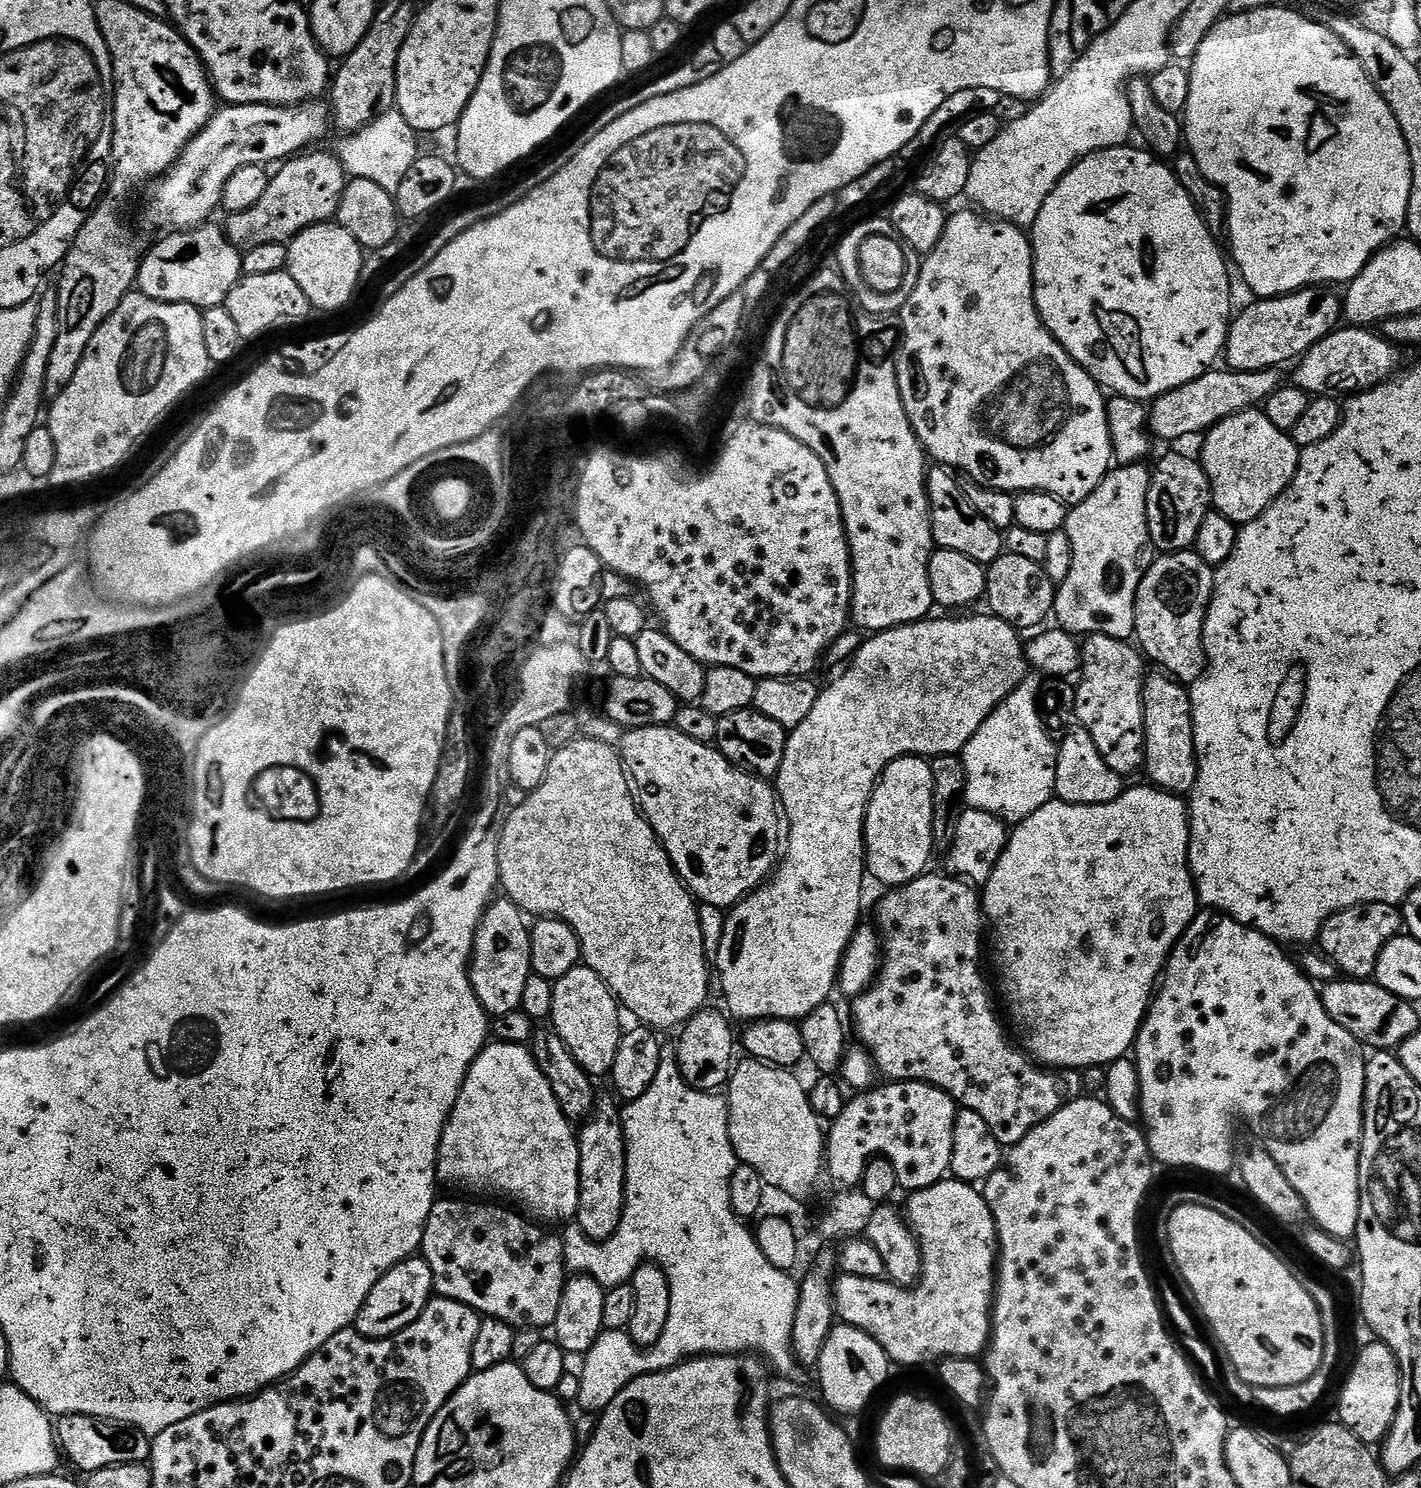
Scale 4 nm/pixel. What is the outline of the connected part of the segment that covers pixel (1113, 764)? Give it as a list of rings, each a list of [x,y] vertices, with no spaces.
[[[1098,632],[1083,641],[1074,720],[1094,738],[1106,766],[1125,778],[1131,777],[1131,772],[1139,773],[1144,766],[1144,664],[1139,647],[1127,639]]]

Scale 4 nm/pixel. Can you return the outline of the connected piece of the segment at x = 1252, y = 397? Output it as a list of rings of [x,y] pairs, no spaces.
[[[1263,368],[1257,372],[1220,371],[1202,374],[1202,378],[1194,378],[1194,382],[1186,382],[1186,386],[1178,386],[1151,401],[1148,408],[1148,431],[1157,441],[1184,440],[1187,436],[1207,434],[1215,424],[1234,414],[1260,408],[1286,380],[1280,368]]]

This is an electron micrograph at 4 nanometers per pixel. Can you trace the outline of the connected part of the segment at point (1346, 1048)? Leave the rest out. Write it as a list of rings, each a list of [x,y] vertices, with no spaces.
[[[1215,910],[1197,911],[1195,918],[1190,922],[1188,929],[1182,934],[1182,938],[1172,949],[1172,954],[1168,958],[1168,963],[1162,973],[1162,979],[1159,981],[1158,987],[1155,989],[1152,1002],[1148,1006],[1148,1014],[1144,1017],[1144,1021],[1140,1023],[1140,1033],[1136,1036],[1134,1045],[1134,1059],[1136,1069],[1138,1070],[1138,1082],[1140,1083],[1140,1115],[1142,1117],[1143,1127],[1146,1129],[1148,1137],[1148,1149],[1152,1152],[1153,1161],[1169,1164],[1172,1168],[1197,1168],[1200,1172],[1209,1172],[1212,1176],[1224,1176],[1234,1168],[1234,1141],[1236,1136],[1236,1120],[1245,1120],[1252,1127],[1252,1132],[1257,1141],[1263,1144],[1265,1150],[1274,1158],[1274,1162],[1278,1162],[1278,1166],[1282,1170],[1282,1174],[1286,1174],[1286,1178],[1290,1178],[1290,1186],[1294,1186],[1294,1190],[1298,1190],[1298,1194],[1304,1200],[1304,1207],[1309,1217],[1313,1216],[1318,1227],[1328,1232],[1337,1239],[1343,1241],[1351,1241],[1356,1234],[1358,1226],[1358,1210],[1360,1209],[1360,1147],[1362,1146],[1362,1134],[1364,1133],[1364,1066],[1366,1063],[1365,1053],[1362,1051],[1361,1045],[1346,1030],[1342,1030],[1342,1026],[1338,1026],[1338,1022],[1334,1022],[1334,1018],[1330,1018],[1330,1014],[1326,1014],[1326,1010],[1320,1001],[1320,994],[1317,985],[1304,975],[1304,969],[1300,967],[1295,959],[1291,960],[1284,952],[1277,941],[1272,937],[1262,934],[1253,928],[1247,928],[1244,924],[1239,924],[1233,916],[1226,916],[1223,912]]]

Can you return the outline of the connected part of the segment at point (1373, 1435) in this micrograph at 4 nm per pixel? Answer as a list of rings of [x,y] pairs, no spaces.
[[[1371,1342],[1356,1356],[1356,1365],[1340,1392],[1340,1415],[1338,1420],[1352,1431],[1362,1443],[1376,1446],[1388,1435],[1390,1426],[1394,1422],[1394,1414],[1398,1414],[1398,1398],[1400,1397],[1400,1371],[1394,1354],[1386,1345]]]

